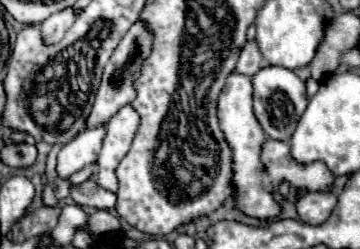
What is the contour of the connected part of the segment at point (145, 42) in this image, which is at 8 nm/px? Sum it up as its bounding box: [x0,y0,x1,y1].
[88,20,152,128]

